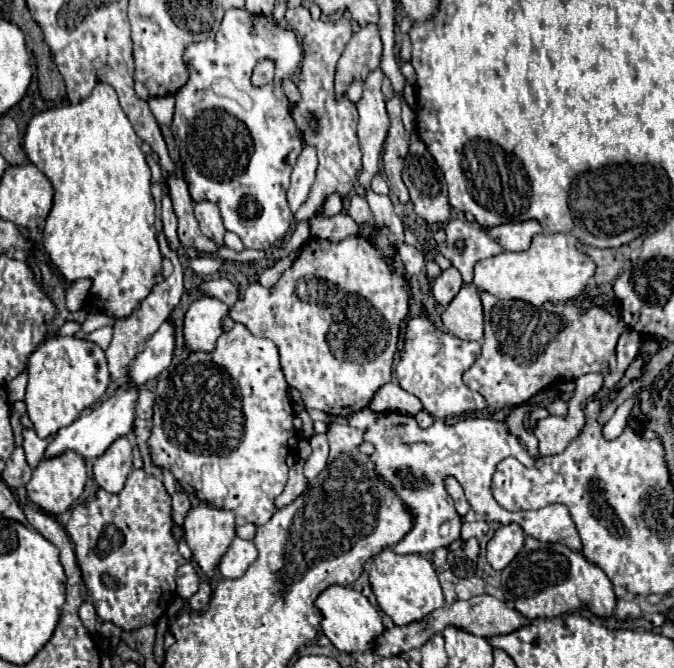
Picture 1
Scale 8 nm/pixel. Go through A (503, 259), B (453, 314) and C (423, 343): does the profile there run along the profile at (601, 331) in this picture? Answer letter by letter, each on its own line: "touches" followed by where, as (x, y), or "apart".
A: touches (522, 300)
B: touches (482, 315)
C: touches (467, 385)

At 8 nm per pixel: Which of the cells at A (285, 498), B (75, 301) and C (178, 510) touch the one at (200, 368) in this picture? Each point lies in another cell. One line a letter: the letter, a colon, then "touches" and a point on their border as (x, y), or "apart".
A: touches (285, 483)
B: apart
C: touches (185, 492)

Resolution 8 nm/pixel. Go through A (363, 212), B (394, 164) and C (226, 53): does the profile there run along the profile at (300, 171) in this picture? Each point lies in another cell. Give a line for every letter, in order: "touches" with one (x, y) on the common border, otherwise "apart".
A: apart
B: apart
C: touches (290, 182)

